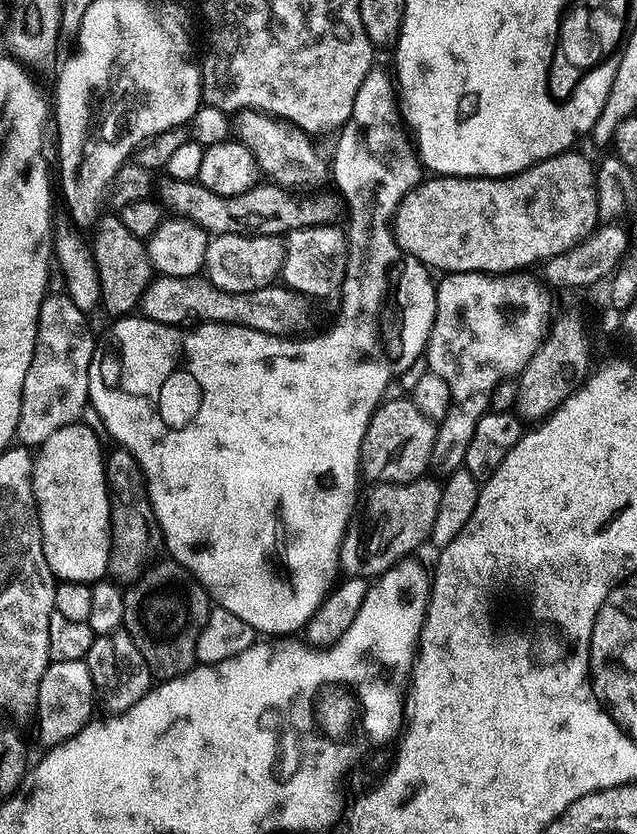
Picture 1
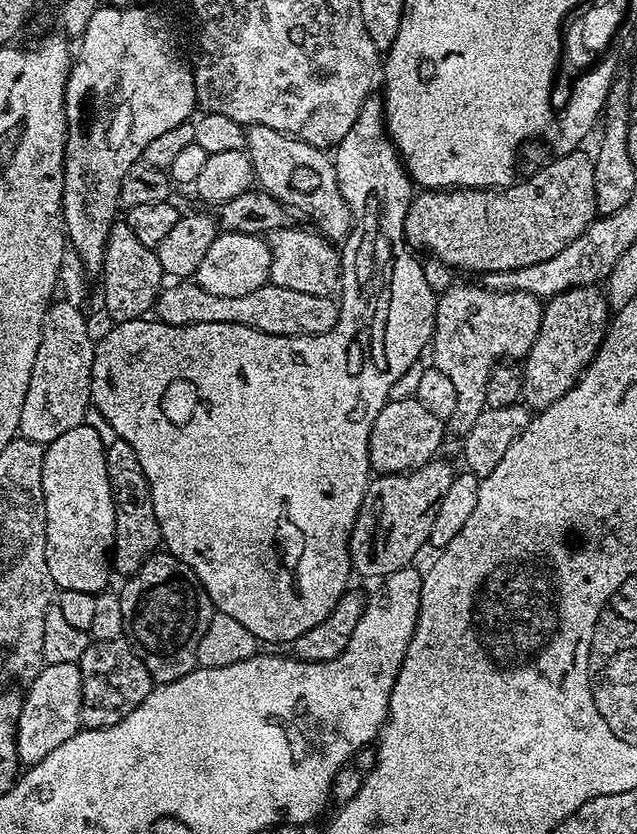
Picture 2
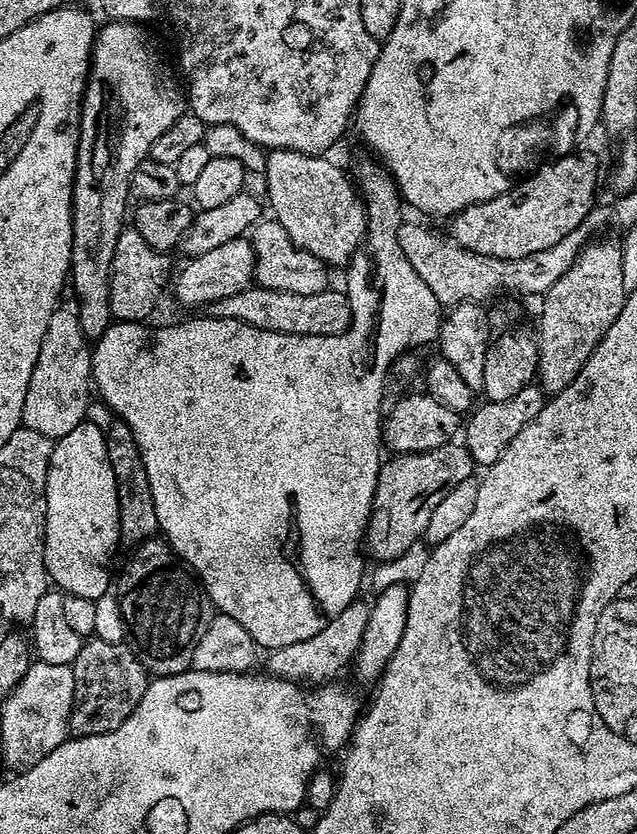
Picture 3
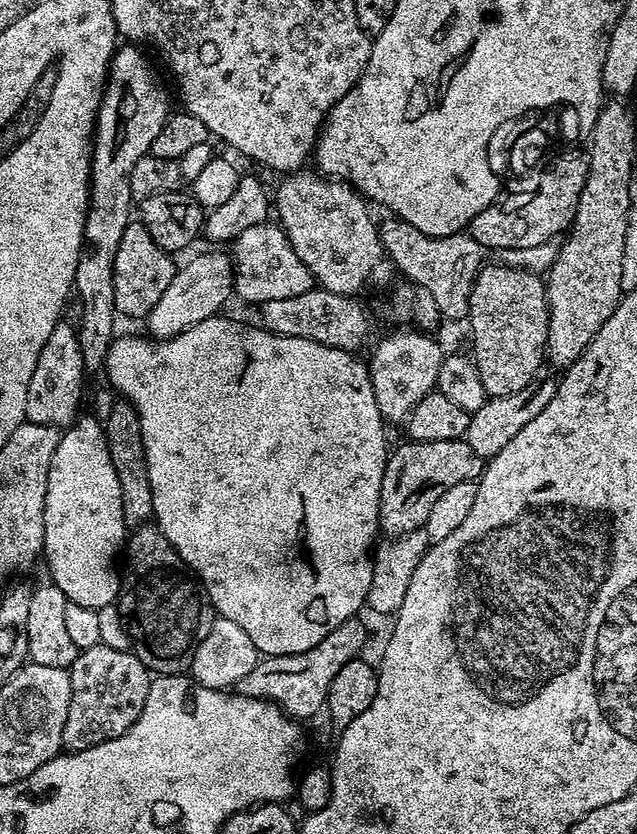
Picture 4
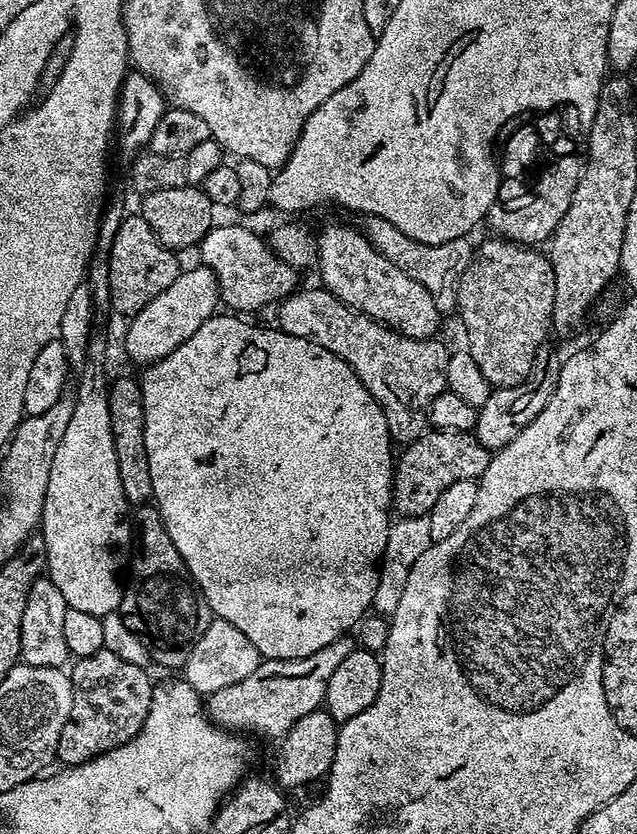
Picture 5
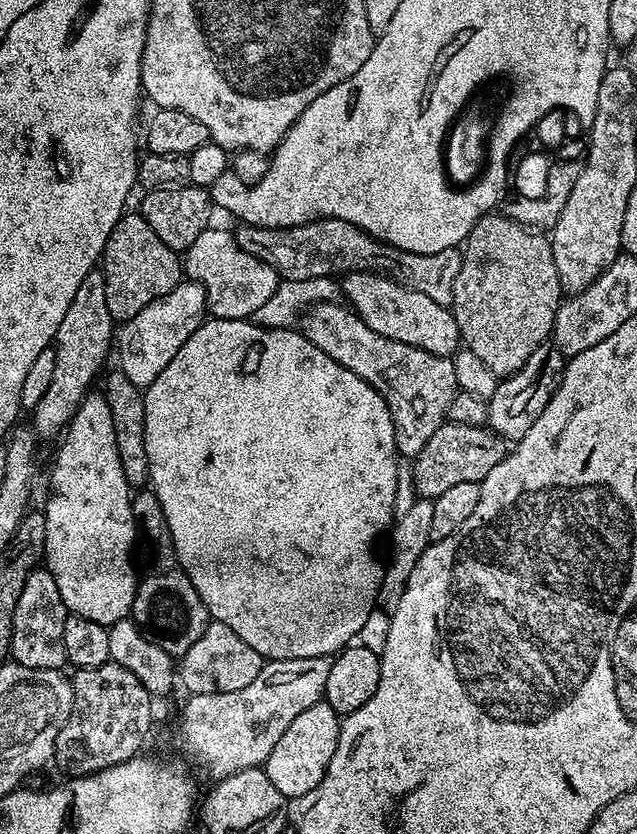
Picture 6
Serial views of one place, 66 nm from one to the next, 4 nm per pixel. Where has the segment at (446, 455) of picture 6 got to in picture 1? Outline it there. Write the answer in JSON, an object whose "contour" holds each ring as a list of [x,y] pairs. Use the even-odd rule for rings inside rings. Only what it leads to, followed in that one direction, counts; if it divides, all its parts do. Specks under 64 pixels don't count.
{"contour":[[[428,479],[369,487],[372,489],[353,515],[340,547],[340,567],[345,577],[378,578],[400,560],[411,557],[415,553],[412,551],[431,537],[434,518],[438,515],[441,485],[435,479]]]}

